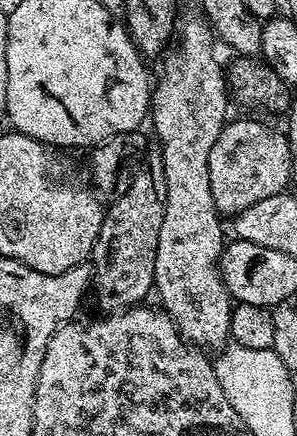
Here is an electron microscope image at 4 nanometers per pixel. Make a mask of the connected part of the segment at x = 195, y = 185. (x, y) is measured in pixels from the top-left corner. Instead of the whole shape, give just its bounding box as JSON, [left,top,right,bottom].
[149,18,232,348]

